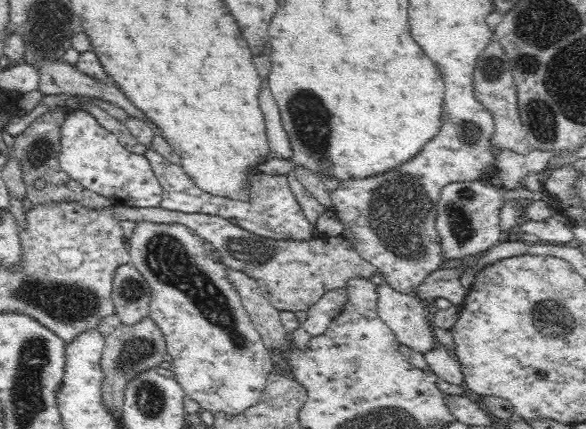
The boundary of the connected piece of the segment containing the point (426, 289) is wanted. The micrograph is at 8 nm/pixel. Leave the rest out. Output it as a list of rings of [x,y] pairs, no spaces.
[[[447,265],[438,272],[434,272],[432,276],[428,276],[426,284],[422,284],[418,288],[416,298],[425,302],[437,298],[447,298],[452,301],[452,304],[460,306],[469,291],[458,281],[460,273],[466,268],[468,267],[451,268]]]

